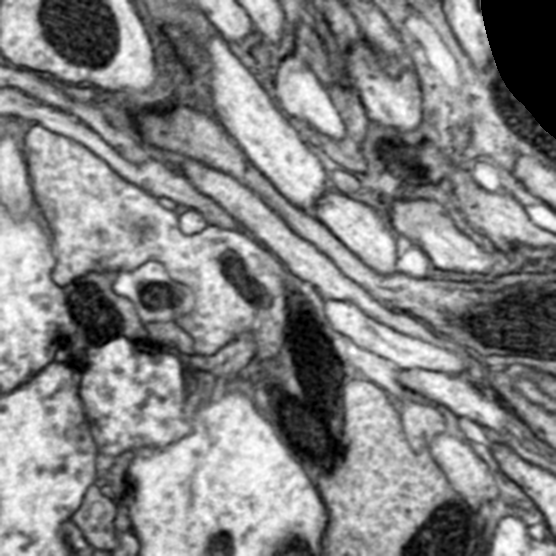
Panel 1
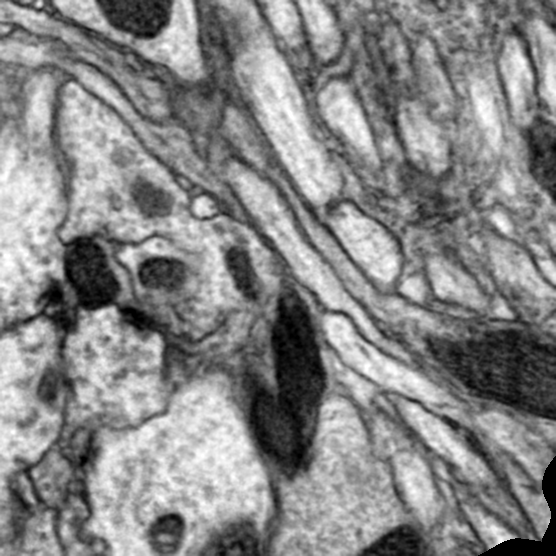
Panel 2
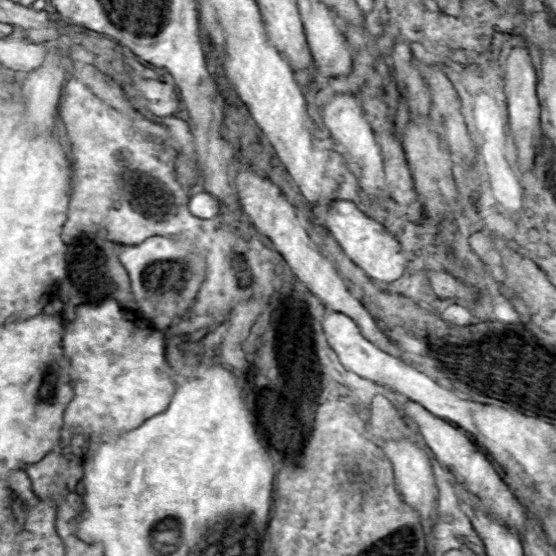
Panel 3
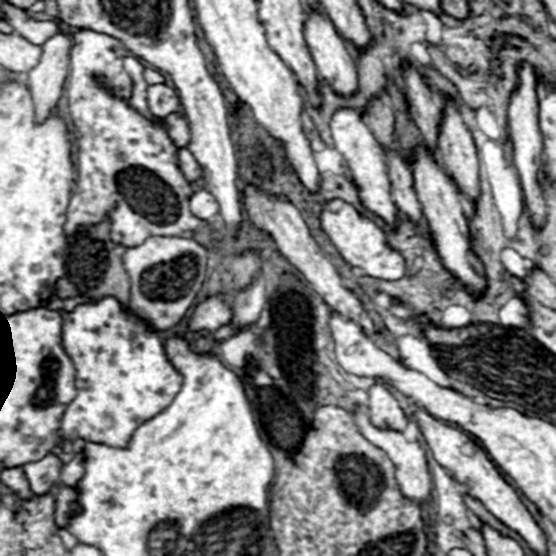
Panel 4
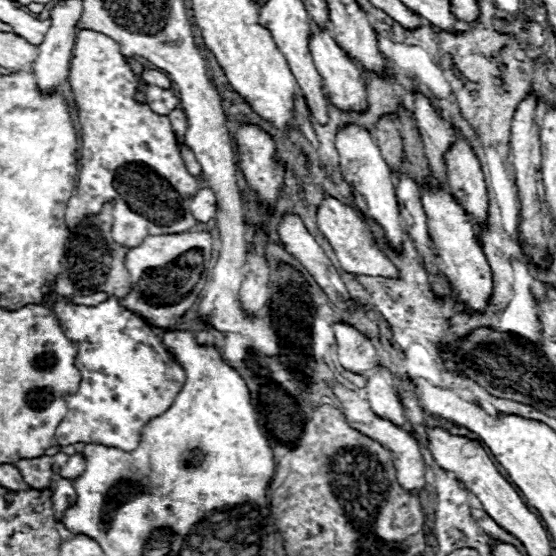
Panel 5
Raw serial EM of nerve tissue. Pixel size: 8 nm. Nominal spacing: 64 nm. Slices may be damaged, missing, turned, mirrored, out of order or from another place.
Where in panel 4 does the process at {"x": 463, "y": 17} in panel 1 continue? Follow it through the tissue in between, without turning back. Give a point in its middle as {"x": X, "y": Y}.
{"x": 524, "y": 114}

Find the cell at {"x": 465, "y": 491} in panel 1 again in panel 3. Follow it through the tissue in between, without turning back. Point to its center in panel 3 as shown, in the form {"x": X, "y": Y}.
{"x": 415, "y": 480}

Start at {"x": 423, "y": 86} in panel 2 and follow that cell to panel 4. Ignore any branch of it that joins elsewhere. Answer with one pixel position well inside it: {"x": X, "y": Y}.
{"x": 460, "y": 158}

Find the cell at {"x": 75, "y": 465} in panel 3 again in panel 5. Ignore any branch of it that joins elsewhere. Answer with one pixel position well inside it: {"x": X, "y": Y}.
{"x": 76, "y": 465}

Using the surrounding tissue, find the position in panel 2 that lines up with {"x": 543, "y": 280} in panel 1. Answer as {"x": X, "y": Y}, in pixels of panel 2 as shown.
{"x": 537, "y": 332}

